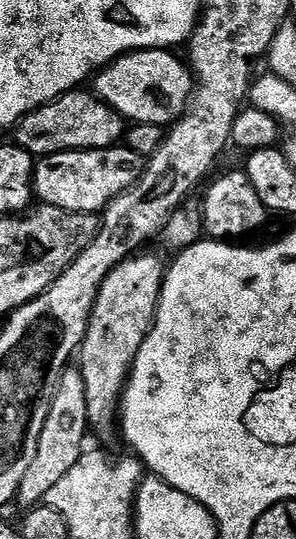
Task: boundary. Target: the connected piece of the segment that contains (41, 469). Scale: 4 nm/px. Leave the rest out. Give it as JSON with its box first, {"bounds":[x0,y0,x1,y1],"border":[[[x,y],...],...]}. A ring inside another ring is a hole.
{"bounds":[17,367,89,507],"border":[[[68,367],[64,369],[61,379],[57,383],[53,403],[49,403],[49,415],[45,415],[45,427],[41,427],[41,440],[37,442],[37,456],[33,459],[33,463],[29,463],[29,471],[25,471],[25,479],[21,479],[21,487],[17,494],[18,504],[23,504],[23,507],[34,507],[44,500],[46,492],[52,490],[53,485],[59,479],[64,478],[81,459],[87,445],[85,444],[87,433],[89,434],[89,426],[87,424],[87,408],[85,407],[83,372],[78,367]]]}

